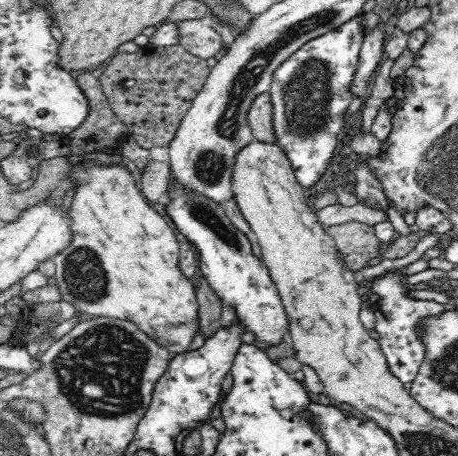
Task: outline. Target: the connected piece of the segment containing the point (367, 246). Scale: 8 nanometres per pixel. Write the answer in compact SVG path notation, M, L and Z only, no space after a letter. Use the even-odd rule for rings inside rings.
M357 221L333 225L326 233L336 242L340 255L353 271L361 270L367 262L378 256L384 245L380 242L373 227Z

